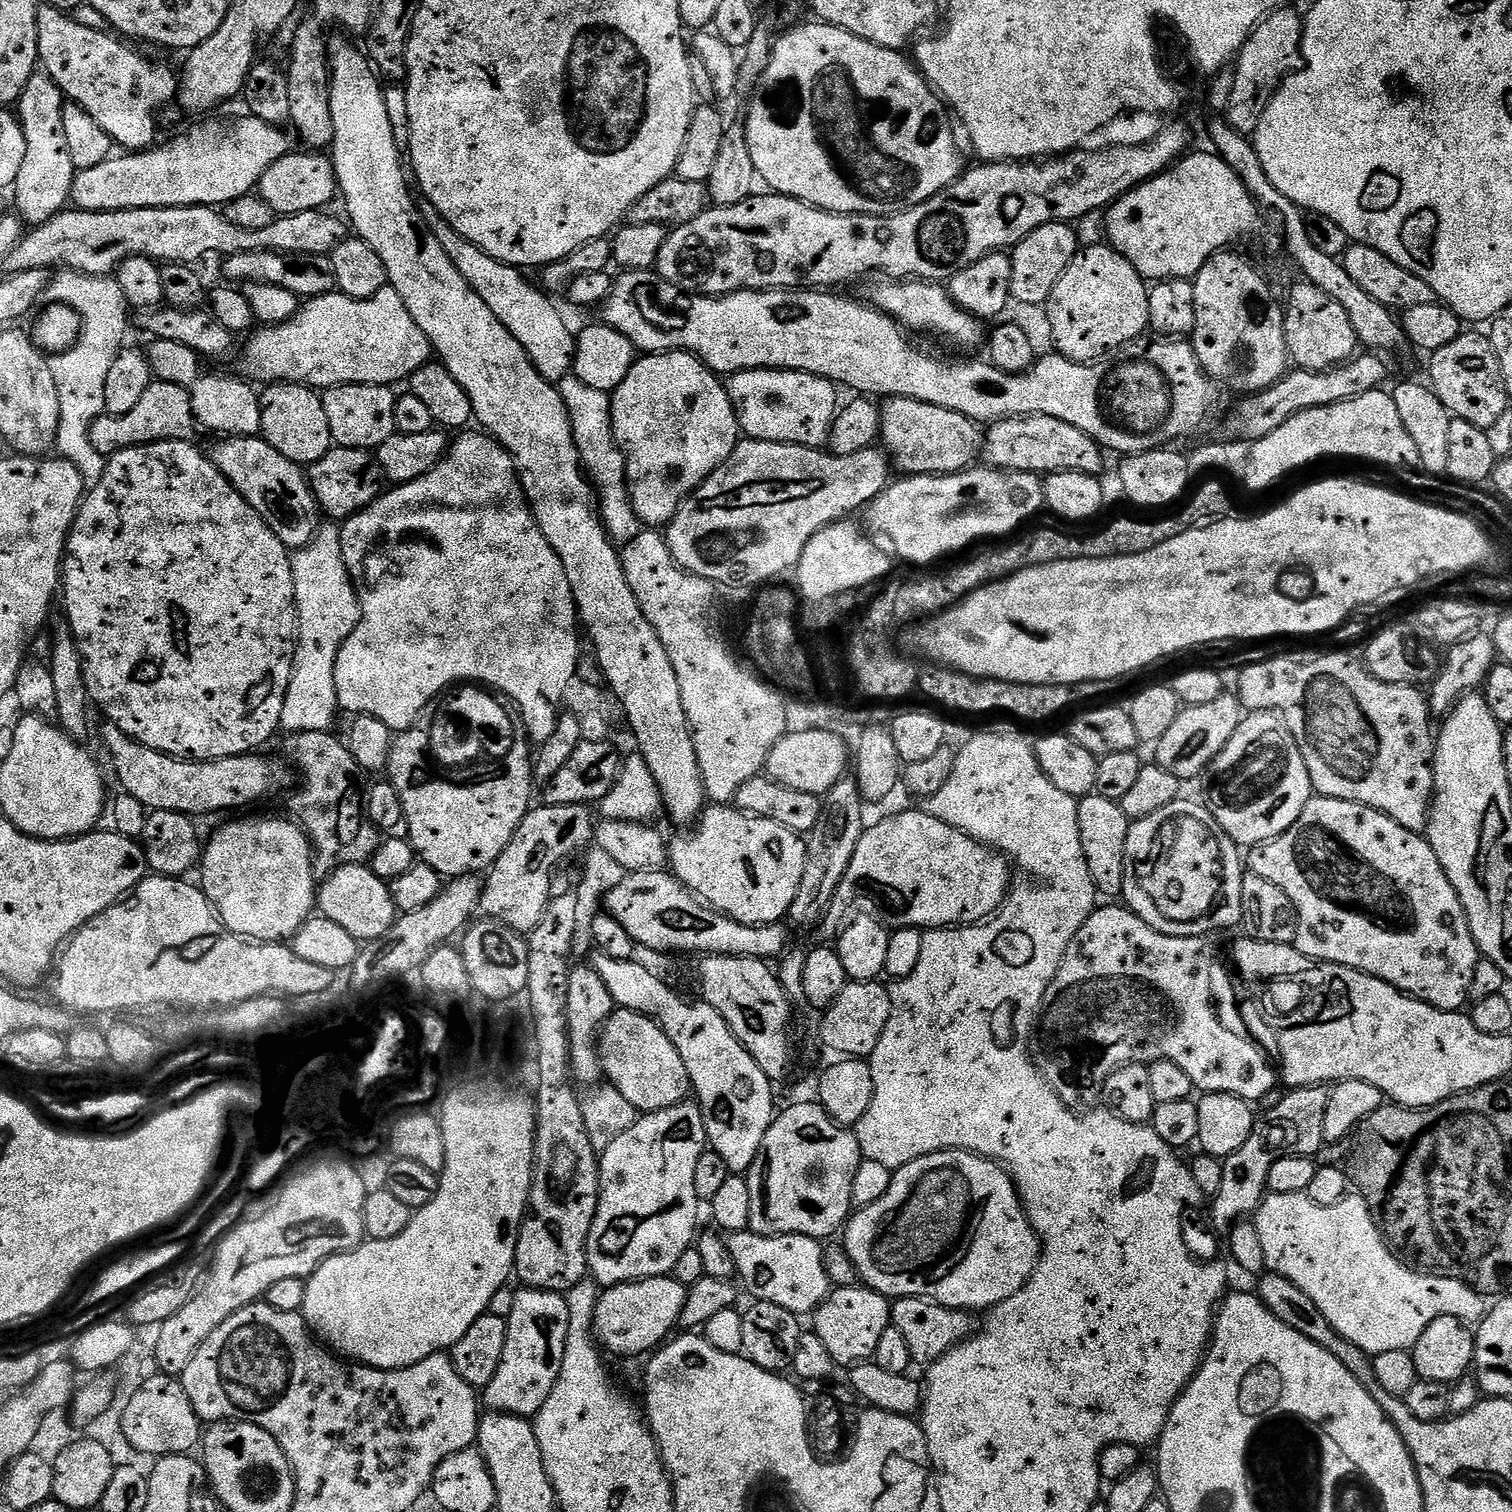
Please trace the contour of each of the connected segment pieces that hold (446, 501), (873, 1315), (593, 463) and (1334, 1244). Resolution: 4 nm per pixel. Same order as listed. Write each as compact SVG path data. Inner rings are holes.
M480 430L472 431L461 431L457 435L460 437L451 441L448 451L429 472L422 474L422 478L389 487L389 492L388 489L381 491L379 498L370 502L370 506L343 521L340 528L342 558L346 562L346 570L352 583L356 585L356 595L360 598L360 620L350 638L346 638L346 642L338 650L336 664L332 667L334 700L341 709L344 707L351 714L378 718L378 722L386 722L386 726L393 733L399 734L415 724L428 703L445 690L451 689L457 682L489 684L484 686L489 689L497 688L492 689L497 693L505 692L520 707L520 716L524 719L525 730L528 731L527 739L533 745L539 746L554 732L556 720L562 713L567 683L578 675L576 667L580 664L580 640L576 637L576 599L572 596L572 587L566 578L560 556L554 554L550 542L546 542L532 513L532 505L524 497L524 489L520 487L520 478L516 474L512 456L491 436Z
M867 1286L854 1288L833 1287L827 1298L820 1303L814 1313L814 1331L830 1350L830 1358L838 1366L851 1366L871 1361L878 1350L882 1330L892 1322L892 1306L889 1297L875 1292Z
M569 374L559 381L560 397L568 407L570 426L574 434L574 442L578 446L580 463L593 488L596 489L600 519L613 544L623 546L629 544L642 530L640 519L632 509L632 500L628 496L628 475L626 462L612 429L612 397L602 390L593 390L586 386L574 374Z
M1306 1194L1299 1196L1269 1195L1266 1202L1261 1204L1258 1209L1259 1216L1258 1227L1260 1233L1264 1235L1265 1245L1280 1244L1280 1257L1277 1260L1275 1257L1274 1260L1274 1264L1280 1267L1277 1269L1282 1270L1282 1275L1290 1282L1294 1282L1294 1286L1298 1286L1298 1290L1302 1290L1302 1294L1306 1294L1306 1298L1311 1298L1314 1301L1314 1306L1318 1306L1318 1310L1322 1310L1322 1314L1326 1314L1326 1322L1330 1322L1330 1326L1334 1326L1334 1330L1342 1339L1358 1346L1363 1352L1367 1352L1369 1357L1386 1354L1386 1350L1411 1350L1418 1342L1418 1338L1422 1338L1422 1330L1426 1330L1426 1326L1430 1326L1430 1322L1434 1322L1434 1318L1439 1316L1453 1316L1465 1322L1479 1322L1484 1319L1486 1311L1485 1297L1481 1296L1479 1292L1475 1292L1468 1284L1445 1276L1429 1276L1405 1264L1388 1247L1388 1242L1380 1232L1380 1227L1374 1222L1371 1210L1359 1194L1349 1194L1344 1197L1342 1202L1338 1202L1334 1206L1318 1206L1318 1202L1310 1202L1310 1198Z

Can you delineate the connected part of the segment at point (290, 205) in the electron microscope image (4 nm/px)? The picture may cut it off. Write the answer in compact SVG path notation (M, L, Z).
M292 150L287 156L278 158L260 179L258 194L276 216L318 212L327 209L332 199L337 199L336 171L331 159L316 150L299 151Z

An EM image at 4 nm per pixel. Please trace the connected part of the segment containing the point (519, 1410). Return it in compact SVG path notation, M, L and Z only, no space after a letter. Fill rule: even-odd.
M521 1287L514 1298L514 1310L507 1316L506 1346L502 1350L502 1362L498 1362L498 1374L482 1392L485 1409L505 1412L511 1416L535 1418L542 1410L542 1402L550 1398L550 1390L560 1381L562 1358L566 1354L566 1330L570 1326L570 1310L566 1308L566 1295L537 1288Z

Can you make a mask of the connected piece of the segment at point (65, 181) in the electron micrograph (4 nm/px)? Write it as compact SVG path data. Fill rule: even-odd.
M43 70L36 71L30 78L26 90L22 90L18 101L18 119L22 126L22 134L26 138L26 158L22 158L22 170L18 170L18 178L14 185L16 192L16 208L21 221L25 225L35 226L54 218L54 214L65 211L72 199L72 183L76 177L74 162L70 162L70 154L66 150L66 136L62 134L62 110L66 103L66 97L60 91L48 73Z

